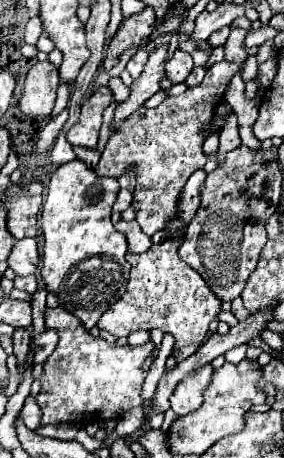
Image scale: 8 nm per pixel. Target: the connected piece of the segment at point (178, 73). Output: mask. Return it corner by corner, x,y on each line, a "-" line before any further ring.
176,49
174,57
166,63
164,71
166,71
166,77
168,77
172,83
182,83
182,81
188,77
188,73
192,71
192,67
194,67
192,57
190,57
188,53

